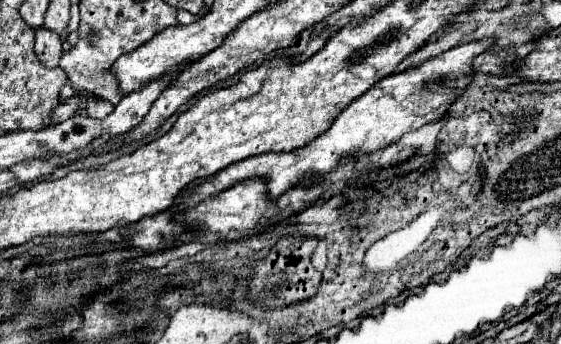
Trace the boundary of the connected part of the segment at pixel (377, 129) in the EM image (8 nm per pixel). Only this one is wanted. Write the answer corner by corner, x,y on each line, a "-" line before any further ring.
494,39
462,43
458,47
452,47
444,53
424,61
418,67
412,67
412,69
406,69
400,73
392,73
392,75
384,77
382,81
378,81
362,97
352,101
350,107
346,107
338,115
338,119
334,119
332,127
326,133
318,135
314,141
310,141
306,147
294,149
290,153
270,151
270,153
262,153
258,157
248,157
244,161
238,161
238,163
226,167
226,171
218,173
216,177
212,177
212,179
204,181
202,185
198,185
196,189
188,191
186,199
190,199
190,197
204,199
214,193
218,195
220,191
224,191
240,181
252,179
252,177
264,177
270,197
276,199
308,173
328,173
348,155
358,155
364,151
368,151
368,153
378,151
380,147
386,147
392,141
398,141
404,133
416,131
416,129
424,127
426,123
446,115
450,105
454,103
454,99
458,99
458,95
462,95
462,91
466,91
466,87
472,83
474,57
478,57
484,51
490,51
492,47
494,47

